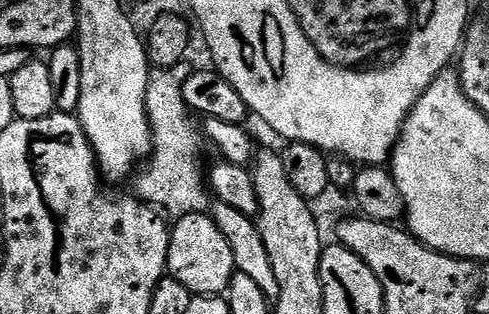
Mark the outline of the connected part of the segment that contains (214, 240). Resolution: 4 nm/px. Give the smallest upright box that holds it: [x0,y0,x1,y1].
[166,214,237,296]

